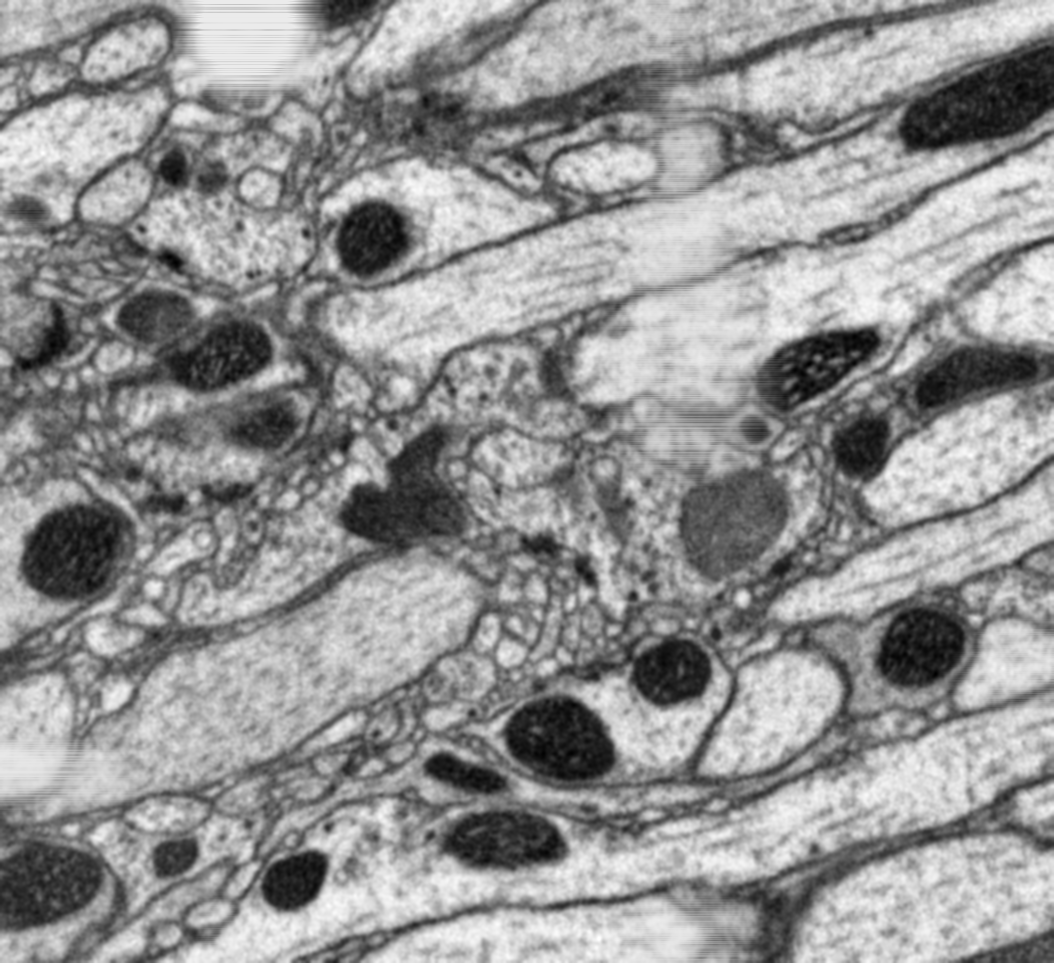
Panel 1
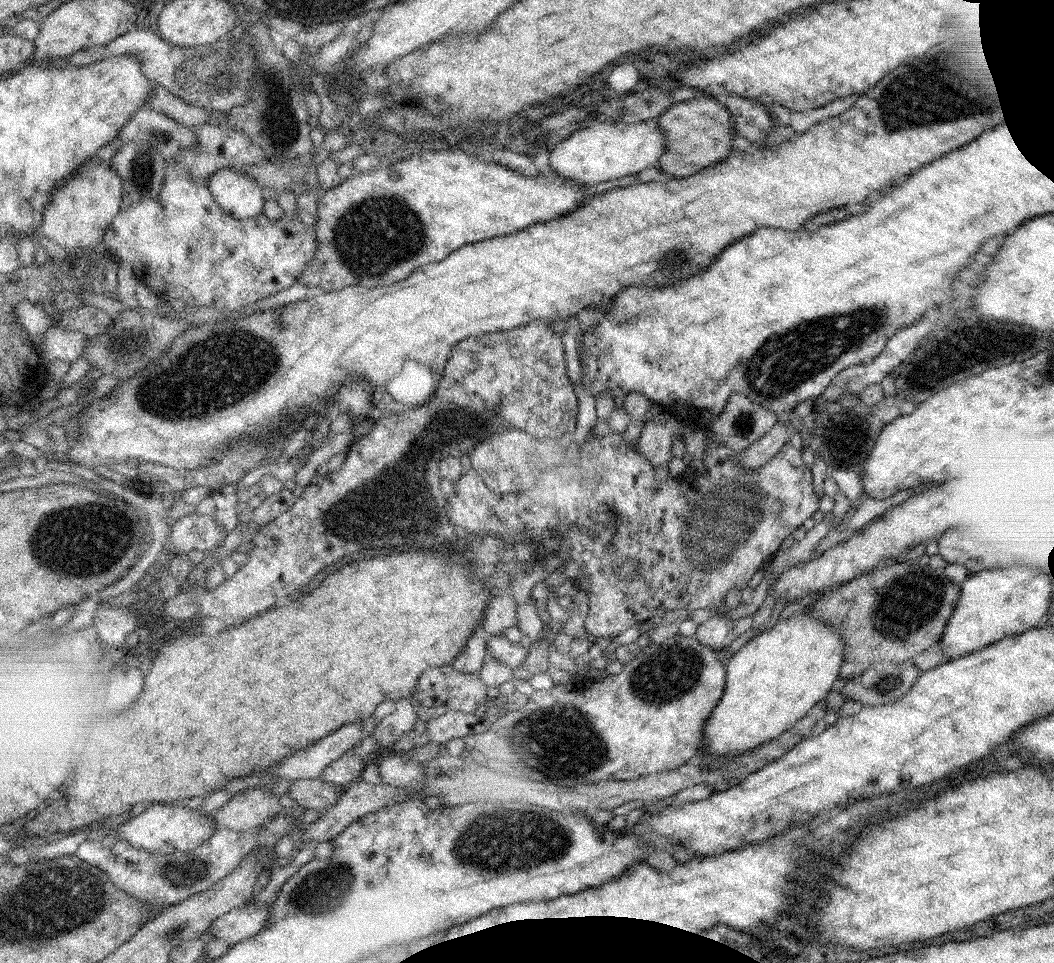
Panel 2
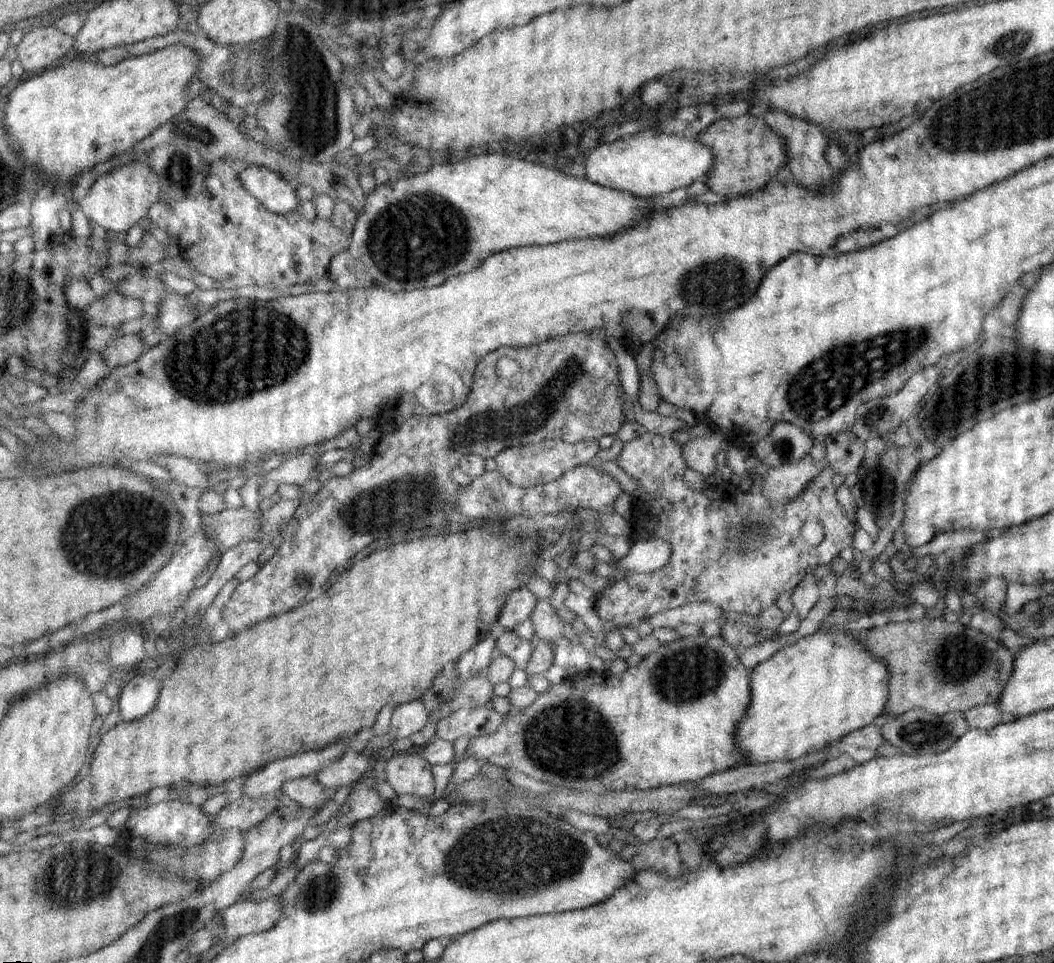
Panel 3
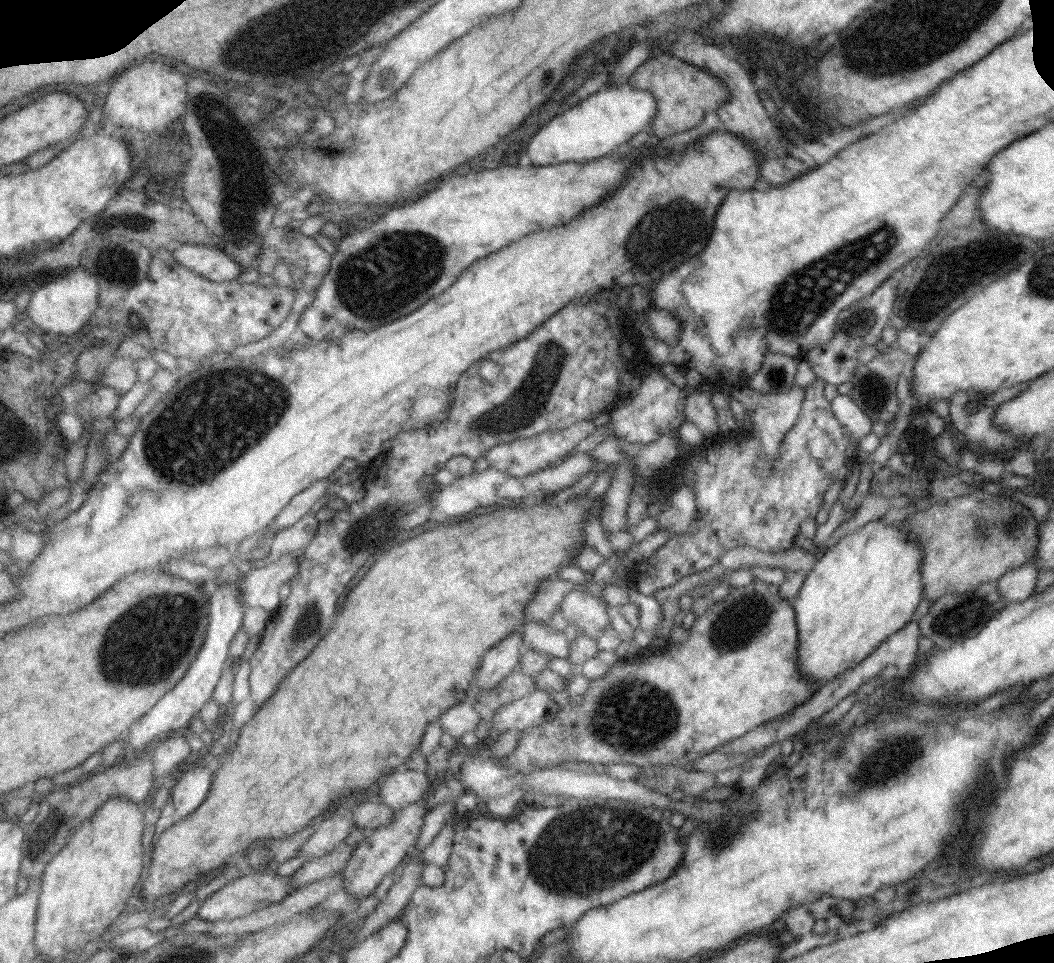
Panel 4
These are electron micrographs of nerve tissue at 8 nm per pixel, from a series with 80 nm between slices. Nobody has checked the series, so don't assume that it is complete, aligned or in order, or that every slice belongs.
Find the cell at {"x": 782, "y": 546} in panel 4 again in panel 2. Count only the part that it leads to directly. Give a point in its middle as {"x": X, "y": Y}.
{"x": 694, "y": 543}

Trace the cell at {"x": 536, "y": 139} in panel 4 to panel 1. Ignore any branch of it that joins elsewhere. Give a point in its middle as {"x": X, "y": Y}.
{"x": 605, "y": 167}

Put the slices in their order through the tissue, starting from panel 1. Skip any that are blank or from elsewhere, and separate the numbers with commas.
1, 2, 3, 4

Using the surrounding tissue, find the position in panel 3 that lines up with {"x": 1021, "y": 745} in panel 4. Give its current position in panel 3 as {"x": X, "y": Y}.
{"x": 967, "y": 862}

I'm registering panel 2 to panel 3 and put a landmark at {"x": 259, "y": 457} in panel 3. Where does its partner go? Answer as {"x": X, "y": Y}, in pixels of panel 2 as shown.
{"x": 234, "y": 467}

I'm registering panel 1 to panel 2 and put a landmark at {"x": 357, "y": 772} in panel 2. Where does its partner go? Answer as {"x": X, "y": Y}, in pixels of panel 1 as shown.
{"x": 346, "y": 764}

